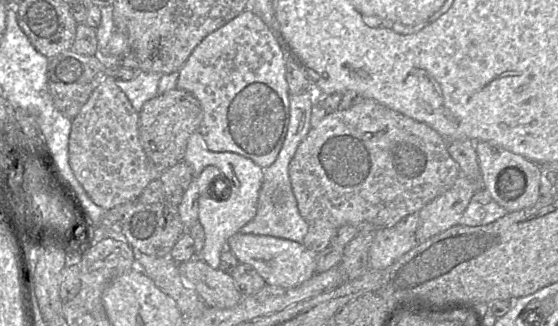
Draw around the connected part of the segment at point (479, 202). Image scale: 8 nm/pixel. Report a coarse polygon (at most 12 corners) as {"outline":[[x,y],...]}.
{"outline":[[479,185],[459,224],[481,226],[508,212]]}

